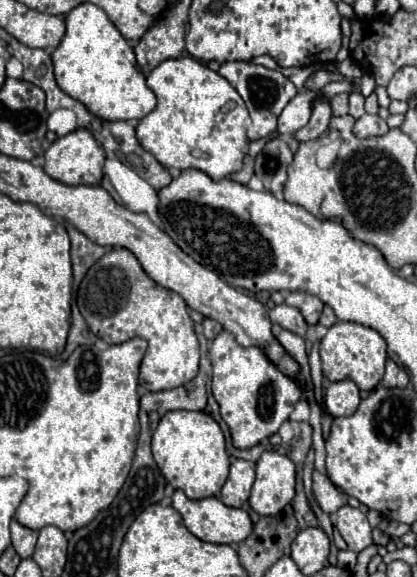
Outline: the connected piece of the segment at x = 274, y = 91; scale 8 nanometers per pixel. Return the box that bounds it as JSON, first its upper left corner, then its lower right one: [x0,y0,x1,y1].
[218,61,298,141]

